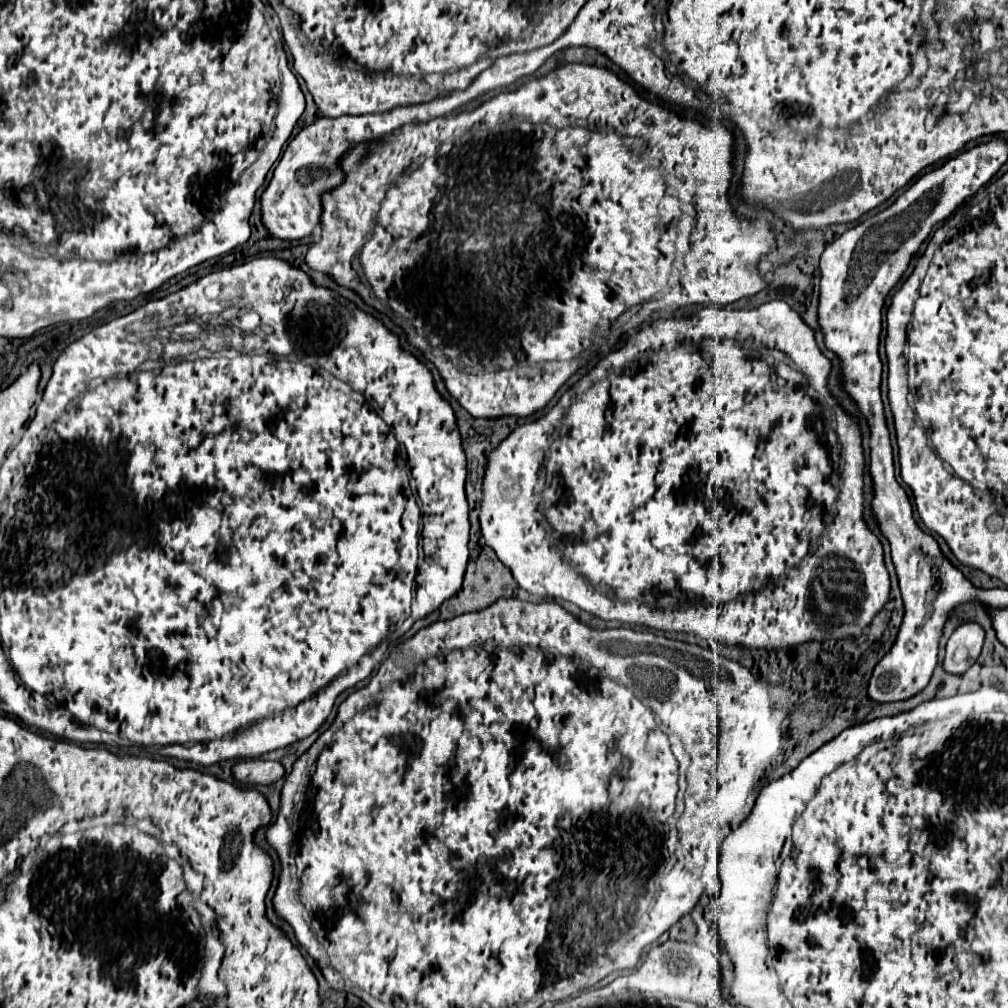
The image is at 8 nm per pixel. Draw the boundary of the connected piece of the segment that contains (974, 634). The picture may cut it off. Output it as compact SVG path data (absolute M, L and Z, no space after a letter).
M962 624L946 642L946 656L942 668L948 674L964 674L980 656L984 644L984 630L978 624Z

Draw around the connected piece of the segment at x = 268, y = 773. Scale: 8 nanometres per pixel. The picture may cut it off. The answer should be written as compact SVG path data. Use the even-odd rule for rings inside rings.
M242 760L234 764L232 768L234 778L242 784L250 786L262 786L262 784L272 784L284 776L284 766L280 762L270 762L270 760Z

